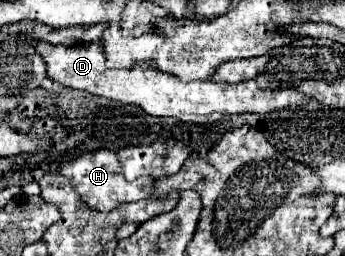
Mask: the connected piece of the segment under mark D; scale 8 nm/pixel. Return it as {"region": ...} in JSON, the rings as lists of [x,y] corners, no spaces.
{"region":[[[25,38],[35,52],[45,60],[47,64],[47,78],[75,90],[85,90],[95,96],[103,96],[109,100],[125,102],[143,108],[151,116],[171,116],[181,122],[195,122],[195,124],[207,124],[217,122],[231,114],[243,114],[243,112],[257,112],[257,114],[269,114],[273,110],[281,110],[293,104],[310,102],[310,98],[297,94],[295,90],[261,90],[255,80],[245,80],[239,84],[217,84],[211,80],[193,80],[183,82],[181,78],[161,72],[155,66],[141,66],[135,64],[131,68],[107,68],[105,52],[101,42],[81,44],[81,46],[61,46],[61,44],[49,44],[41,40]]]}

